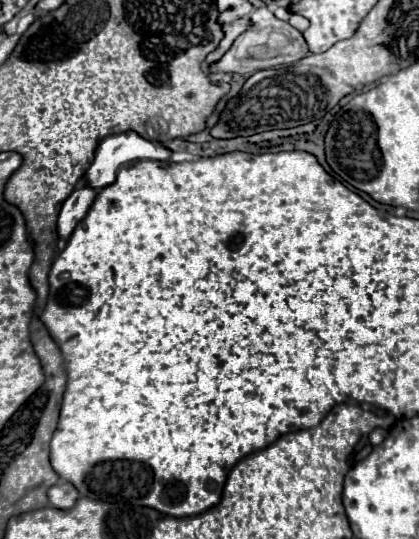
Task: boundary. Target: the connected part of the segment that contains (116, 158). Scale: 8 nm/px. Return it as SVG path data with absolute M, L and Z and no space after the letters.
M135 132L115 134L103 138L95 152L93 164L85 172L87 186L101 190L105 186L111 186L115 180L115 174L119 166L133 162L133 160L167 160L171 152L163 146L157 146Z

